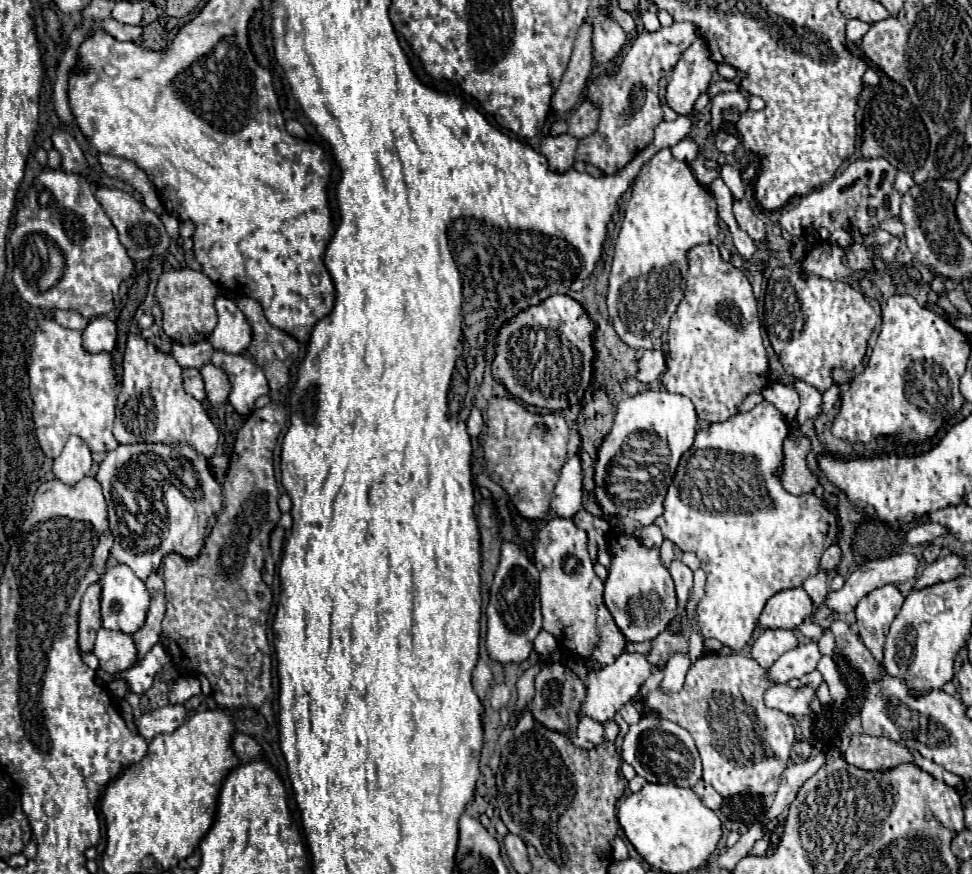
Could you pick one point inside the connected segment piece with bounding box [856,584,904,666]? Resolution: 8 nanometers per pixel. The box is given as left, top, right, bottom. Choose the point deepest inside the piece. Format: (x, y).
(875, 612)

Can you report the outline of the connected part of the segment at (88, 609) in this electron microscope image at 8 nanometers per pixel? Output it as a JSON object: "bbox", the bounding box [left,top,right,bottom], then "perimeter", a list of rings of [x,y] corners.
{"bbox":[78,582,102,652],"perimeter":[[[94,582],[92,586],[88,586],[88,590],[84,592],[82,598],[82,606],[80,606],[80,618],[78,618],[78,642],[80,642],[80,650],[88,652],[94,648],[94,640],[96,640],[96,630],[102,626],[102,618],[100,618],[100,582]]]}

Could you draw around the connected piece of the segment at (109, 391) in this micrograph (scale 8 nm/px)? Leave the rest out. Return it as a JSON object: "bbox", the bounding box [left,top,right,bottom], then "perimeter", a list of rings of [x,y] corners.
{"bbox":[28,318,120,458],"perimeter":[[[46,318],[36,330],[28,376],[34,400],[32,416],[36,438],[46,456],[56,458],[72,434],[84,438],[92,452],[110,452],[118,448],[112,436],[112,424],[120,386],[114,380],[110,354],[88,354],[82,348],[82,332],[62,328],[52,318]]]}

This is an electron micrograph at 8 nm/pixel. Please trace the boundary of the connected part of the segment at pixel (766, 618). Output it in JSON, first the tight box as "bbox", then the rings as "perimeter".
{"bbox":[758,588,814,630],"perimeter":[[[790,588],[776,592],[764,606],[758,626],[760,628],[786,628],[794,630],[812,612],[814,604],[804,588]]]}

